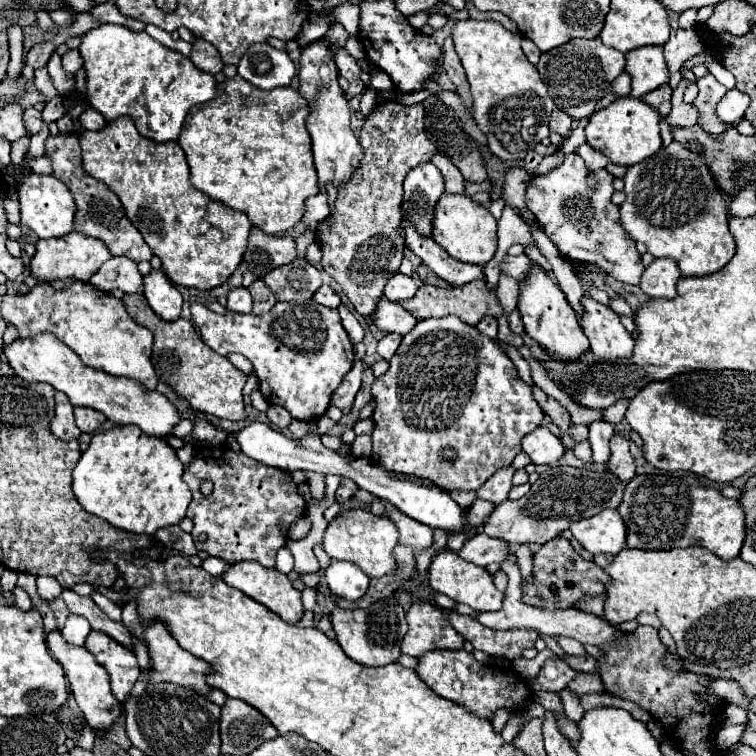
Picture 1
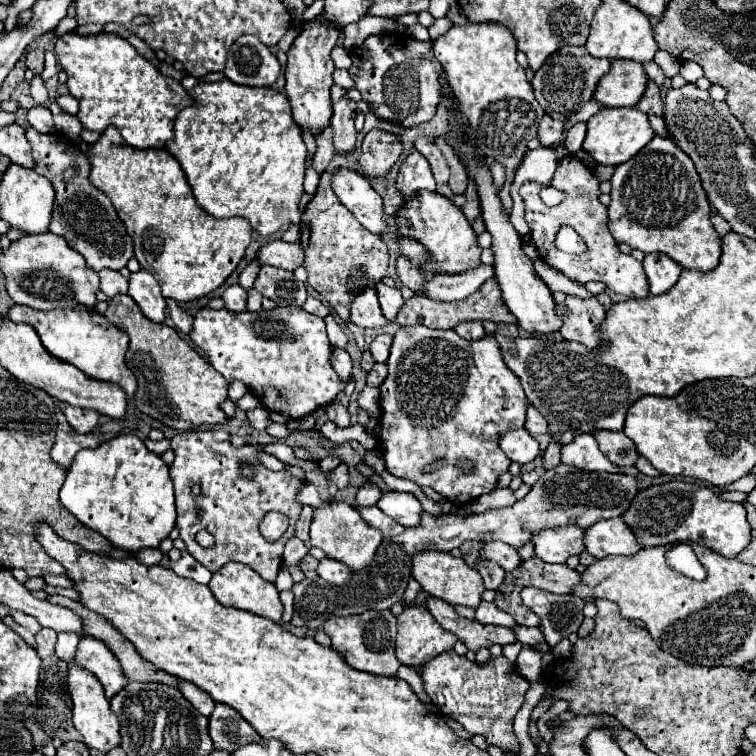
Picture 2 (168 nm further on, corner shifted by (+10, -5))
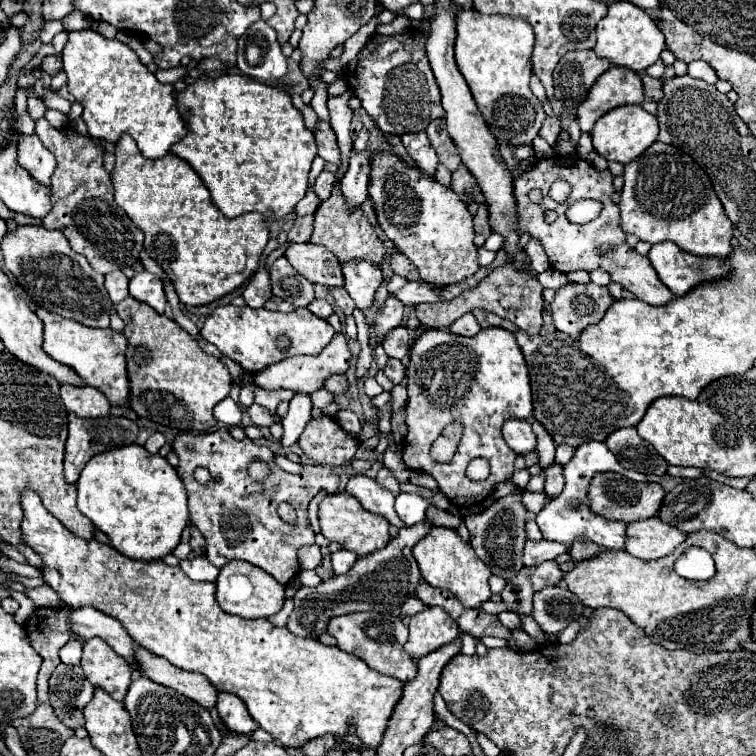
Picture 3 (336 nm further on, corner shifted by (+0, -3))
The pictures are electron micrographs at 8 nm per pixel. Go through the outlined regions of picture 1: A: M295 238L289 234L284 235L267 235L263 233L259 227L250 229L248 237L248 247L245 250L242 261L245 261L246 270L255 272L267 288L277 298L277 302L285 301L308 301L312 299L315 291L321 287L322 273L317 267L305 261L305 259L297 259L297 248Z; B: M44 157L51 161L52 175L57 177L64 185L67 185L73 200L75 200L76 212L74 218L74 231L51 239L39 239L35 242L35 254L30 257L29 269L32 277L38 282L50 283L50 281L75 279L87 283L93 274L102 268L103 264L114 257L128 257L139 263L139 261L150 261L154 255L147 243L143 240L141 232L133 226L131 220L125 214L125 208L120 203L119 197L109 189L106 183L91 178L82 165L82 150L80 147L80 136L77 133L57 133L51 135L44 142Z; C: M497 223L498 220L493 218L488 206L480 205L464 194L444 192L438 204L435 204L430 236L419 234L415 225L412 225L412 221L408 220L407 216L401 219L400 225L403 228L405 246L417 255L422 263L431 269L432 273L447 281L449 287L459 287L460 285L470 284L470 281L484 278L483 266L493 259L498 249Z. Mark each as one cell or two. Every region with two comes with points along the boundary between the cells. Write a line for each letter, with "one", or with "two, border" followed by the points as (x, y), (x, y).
A: two, border (296, 258), (273, 268), (261, 277)
B: two, border (74, 231), (98, 238), (112, 255)
C: two, border (429, 236), (457, 260), (479, 264), (482, 267)

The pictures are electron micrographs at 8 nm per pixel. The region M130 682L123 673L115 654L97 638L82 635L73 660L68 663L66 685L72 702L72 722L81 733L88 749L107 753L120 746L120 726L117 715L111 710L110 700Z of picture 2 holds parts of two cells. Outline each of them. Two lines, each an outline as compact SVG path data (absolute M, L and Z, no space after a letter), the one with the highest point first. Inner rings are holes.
M82 635L73 662L89 670L101 682L105 697L110 701L130 680L123 673L115 654L97 638Z
M71 661L68 663L66 685L72 702L72 722L76 730L81 733L82 742L88 749L95 749L107 753L116 746L120 746L120 726L117 715L111 710L110 701L105 697L104 688L98 678L89 670Z

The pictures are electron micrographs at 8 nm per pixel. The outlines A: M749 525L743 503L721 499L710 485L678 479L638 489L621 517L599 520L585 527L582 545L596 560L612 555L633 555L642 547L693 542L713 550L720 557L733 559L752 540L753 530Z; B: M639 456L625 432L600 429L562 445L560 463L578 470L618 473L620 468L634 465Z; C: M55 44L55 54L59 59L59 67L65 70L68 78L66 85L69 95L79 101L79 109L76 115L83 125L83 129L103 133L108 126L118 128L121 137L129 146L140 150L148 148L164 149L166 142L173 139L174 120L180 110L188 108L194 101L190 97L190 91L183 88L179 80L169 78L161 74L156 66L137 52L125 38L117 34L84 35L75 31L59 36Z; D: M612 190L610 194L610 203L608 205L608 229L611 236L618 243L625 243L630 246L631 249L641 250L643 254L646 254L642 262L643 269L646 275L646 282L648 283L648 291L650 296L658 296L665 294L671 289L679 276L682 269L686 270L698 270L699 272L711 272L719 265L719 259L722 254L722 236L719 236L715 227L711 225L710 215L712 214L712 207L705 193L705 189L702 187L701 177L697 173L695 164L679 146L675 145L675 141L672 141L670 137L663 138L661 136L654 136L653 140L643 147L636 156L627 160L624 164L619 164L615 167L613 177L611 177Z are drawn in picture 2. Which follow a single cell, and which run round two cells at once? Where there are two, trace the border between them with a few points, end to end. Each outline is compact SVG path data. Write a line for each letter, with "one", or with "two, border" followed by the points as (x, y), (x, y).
A: two, border (621, 517), (620, 519), (632, 532), (635, 541), (641, 547)
B: two, border (593, 433), (592, 435), (596, 440), (598, 448), (619, 469)
C: one
D: two, border (646, 255), (652, 252), (664, 253), (681, 269)

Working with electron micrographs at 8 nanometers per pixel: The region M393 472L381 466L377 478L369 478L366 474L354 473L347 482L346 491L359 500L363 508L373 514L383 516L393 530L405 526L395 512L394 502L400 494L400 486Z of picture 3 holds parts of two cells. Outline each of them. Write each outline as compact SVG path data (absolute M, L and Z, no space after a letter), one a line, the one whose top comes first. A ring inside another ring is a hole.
M381 466L381 470L379 470L377 474L377 483L381 485L383 488L387 488L387 490L390 490L390 492L394 495L400 494L400 484L395 479L395 476L393 475L393 472L389 470L389 468L386 468L385 466Z
M354 473L347 482L346 491L359 500L363 508L373 514L383 516L393 530L398 530L405 526L395 512L394 502L396 495L387 488L381 487L376 478L369 478L366 474Z

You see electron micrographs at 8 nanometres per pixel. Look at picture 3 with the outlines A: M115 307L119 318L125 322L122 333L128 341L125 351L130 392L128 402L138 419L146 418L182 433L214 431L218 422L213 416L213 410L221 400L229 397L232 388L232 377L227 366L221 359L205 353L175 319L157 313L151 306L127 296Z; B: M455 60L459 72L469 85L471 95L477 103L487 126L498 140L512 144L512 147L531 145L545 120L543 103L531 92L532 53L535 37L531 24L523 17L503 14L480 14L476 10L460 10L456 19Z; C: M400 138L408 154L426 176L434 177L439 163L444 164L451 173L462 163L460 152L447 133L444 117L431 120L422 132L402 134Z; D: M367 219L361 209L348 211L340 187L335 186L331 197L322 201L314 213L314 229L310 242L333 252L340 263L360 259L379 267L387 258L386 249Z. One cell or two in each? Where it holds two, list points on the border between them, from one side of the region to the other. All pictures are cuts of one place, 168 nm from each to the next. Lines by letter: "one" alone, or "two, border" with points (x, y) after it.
A: one
B: one
C: two, border (424, 131), (432, 147), (440, 162)
D: one

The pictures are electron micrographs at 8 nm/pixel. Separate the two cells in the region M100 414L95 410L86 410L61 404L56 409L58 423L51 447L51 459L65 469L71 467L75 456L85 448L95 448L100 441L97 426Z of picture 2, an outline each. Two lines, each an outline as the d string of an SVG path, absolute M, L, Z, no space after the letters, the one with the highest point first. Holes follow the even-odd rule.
M61 404L60 408L67 423L79 434L92 433L97 430L100 414L95 410L86 410L64 404Z
M59 407L56 409L56 417L58 417L58 423L54 444L50 450L51 459L63 468L69 469L80 450L95 448L99 446L100 441L97 432L79 434L73 430Z

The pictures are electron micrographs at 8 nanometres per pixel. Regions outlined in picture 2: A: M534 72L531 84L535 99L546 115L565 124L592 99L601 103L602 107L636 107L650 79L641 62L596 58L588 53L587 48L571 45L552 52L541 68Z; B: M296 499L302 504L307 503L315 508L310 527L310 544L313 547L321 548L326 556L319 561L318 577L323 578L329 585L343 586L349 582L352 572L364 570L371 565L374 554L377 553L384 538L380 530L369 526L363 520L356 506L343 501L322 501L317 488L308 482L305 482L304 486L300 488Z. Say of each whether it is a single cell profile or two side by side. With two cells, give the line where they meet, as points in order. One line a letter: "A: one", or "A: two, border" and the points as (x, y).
A: two, border (611, 61), (607, 73), (598, 82), (593, 95), (594, 98)
B: two, border (326, 557), (344, 563), (352, 571)

